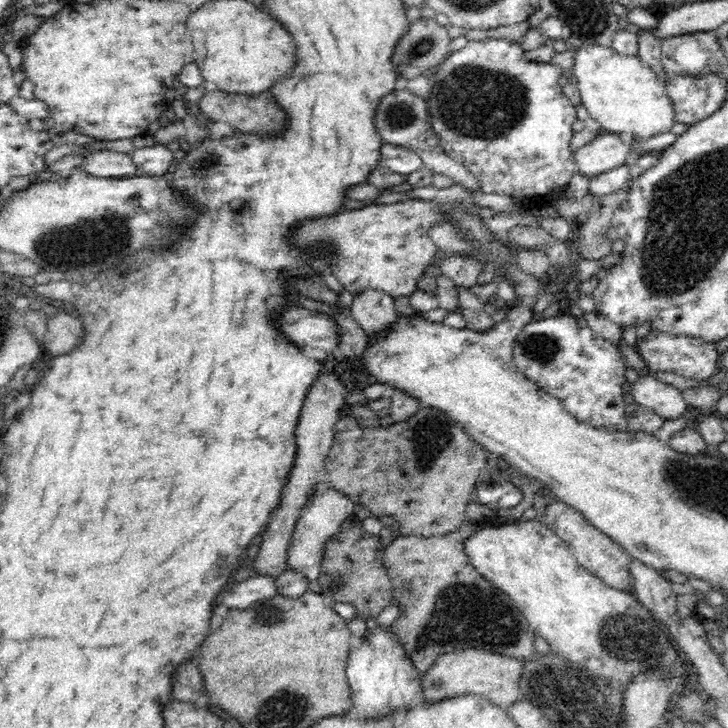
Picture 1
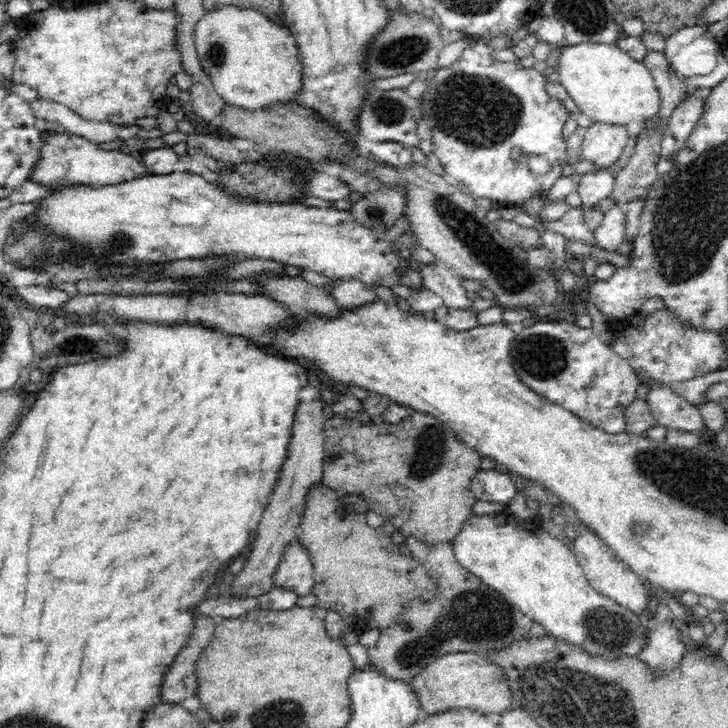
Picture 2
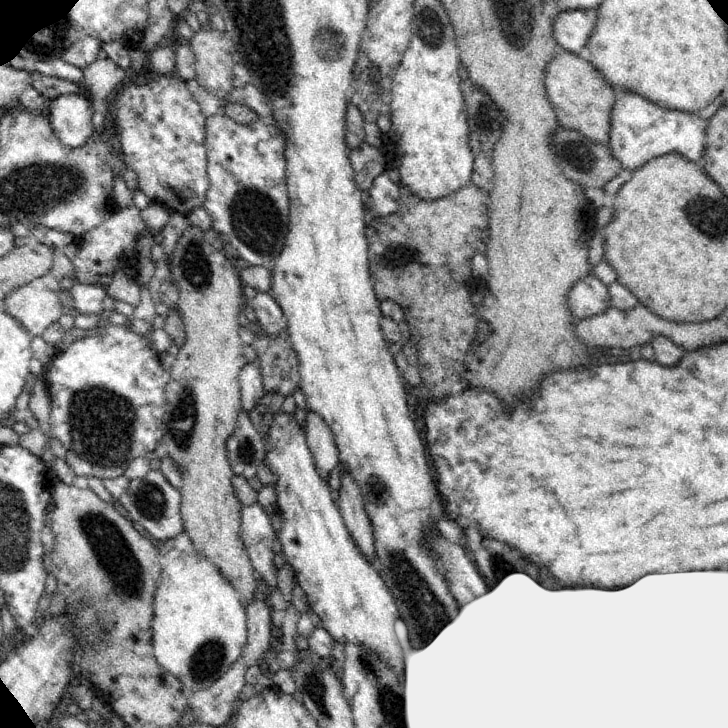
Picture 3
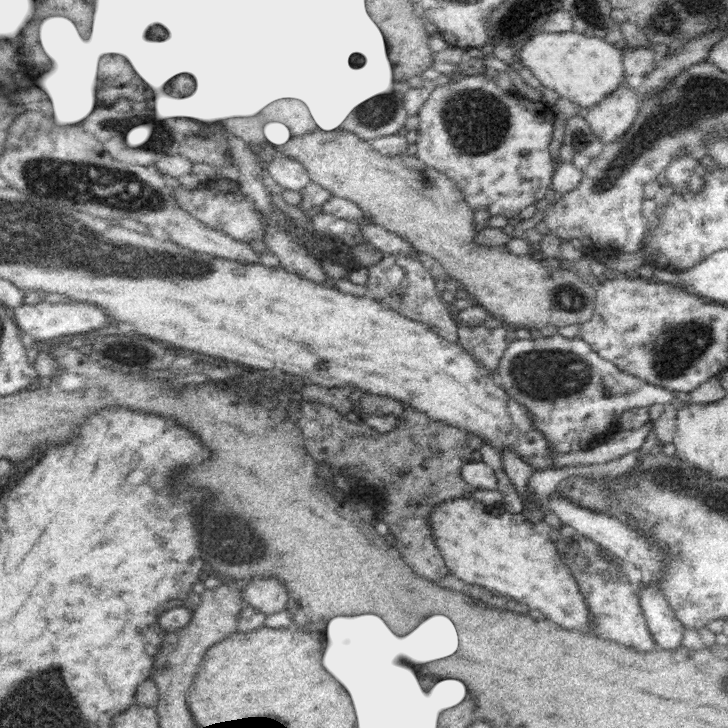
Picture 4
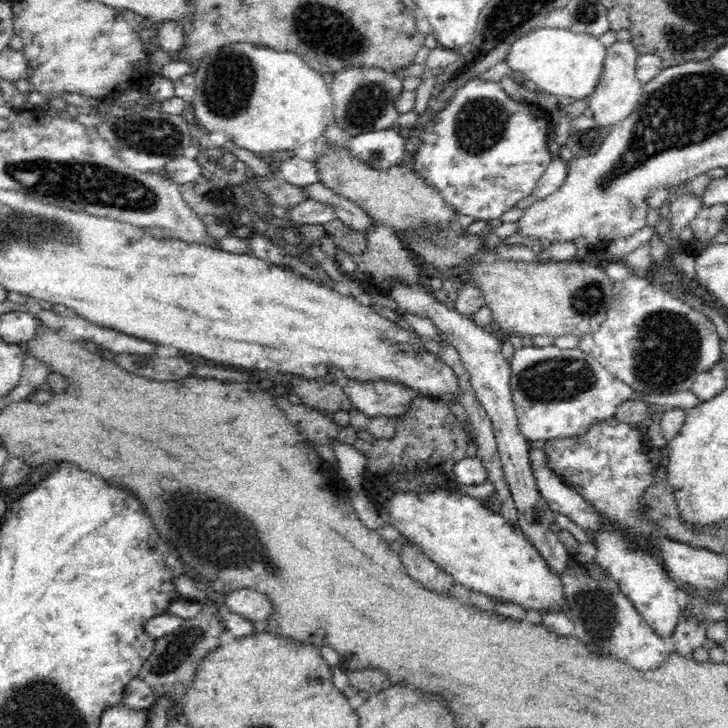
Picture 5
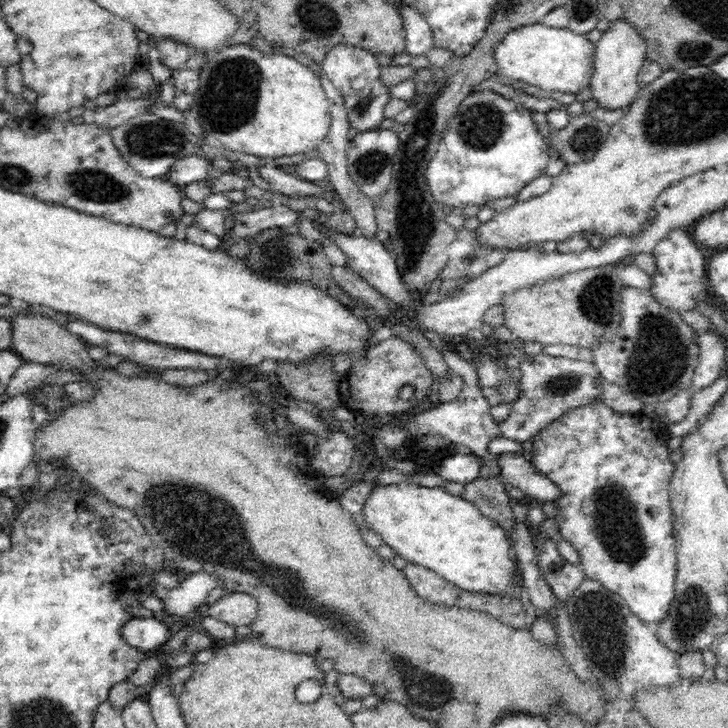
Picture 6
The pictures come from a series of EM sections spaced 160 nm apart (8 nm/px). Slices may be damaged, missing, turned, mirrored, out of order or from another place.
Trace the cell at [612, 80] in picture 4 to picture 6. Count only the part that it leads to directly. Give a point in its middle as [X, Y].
[558, 61]

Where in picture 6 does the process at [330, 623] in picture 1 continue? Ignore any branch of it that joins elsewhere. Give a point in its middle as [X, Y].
[242, 707]

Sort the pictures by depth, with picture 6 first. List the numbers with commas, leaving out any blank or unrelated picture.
6, 5, 4, 3, 2, 1

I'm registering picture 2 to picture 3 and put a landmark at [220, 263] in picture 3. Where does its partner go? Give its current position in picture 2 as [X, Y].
[531, 310]

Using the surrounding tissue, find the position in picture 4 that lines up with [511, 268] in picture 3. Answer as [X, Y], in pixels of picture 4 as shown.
[352, 539]

